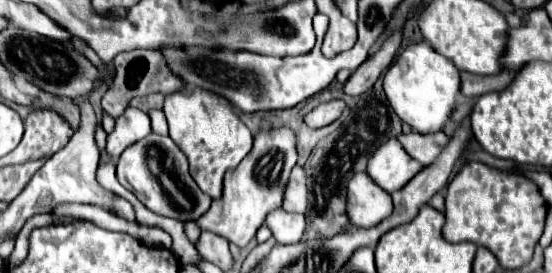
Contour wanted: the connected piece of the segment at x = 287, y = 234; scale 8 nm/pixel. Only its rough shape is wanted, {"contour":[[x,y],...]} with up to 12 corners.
{"contour":[[283,208],[267,214],[265,224],[279,244],[303,238],[305,216]]}

